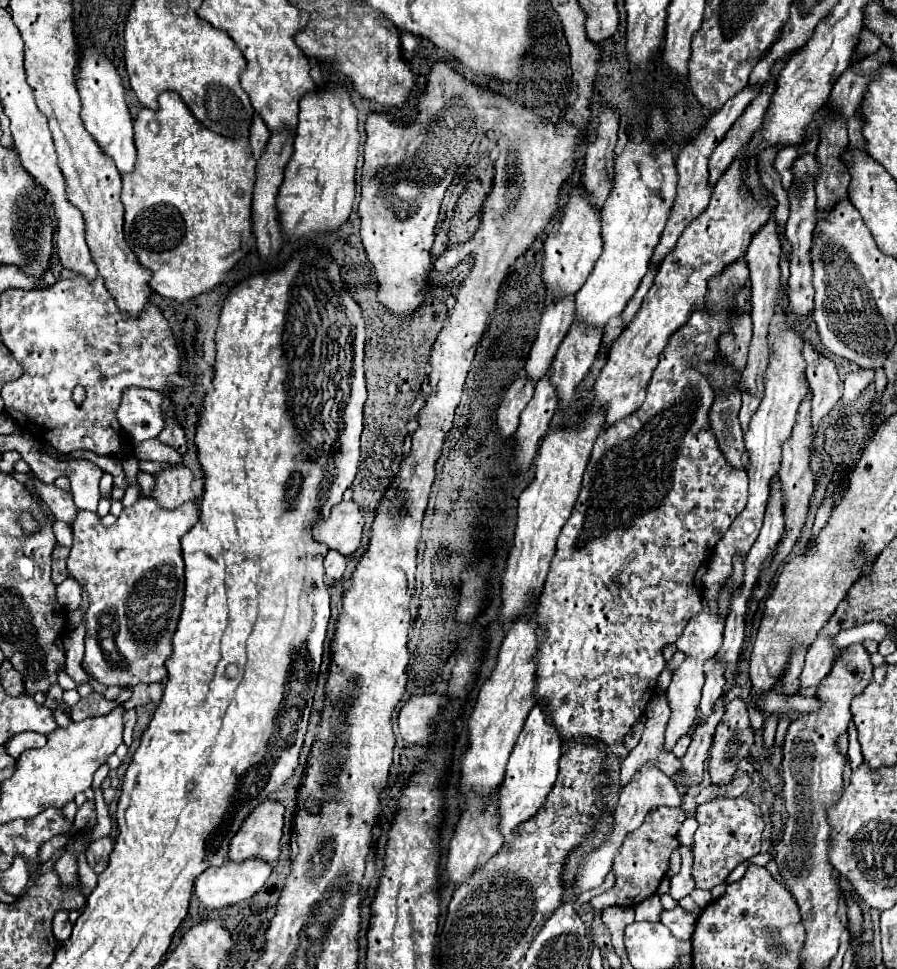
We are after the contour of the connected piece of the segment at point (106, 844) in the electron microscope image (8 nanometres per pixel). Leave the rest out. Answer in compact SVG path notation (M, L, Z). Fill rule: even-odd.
M109 837L91 841L91 843L87 845L87 851L85 851L85 857L87 857L89 867L91 867L95 873L101 873L101 871L107 867L107 861L109 861L109 853L111 853L111 851L113 851L113 841L111 841Z

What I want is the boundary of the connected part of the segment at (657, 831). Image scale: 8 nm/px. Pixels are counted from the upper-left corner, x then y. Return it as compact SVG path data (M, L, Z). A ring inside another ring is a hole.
M653 807L647 817L645 817L645 823L635 829L631 835L627 835L619 855L615 857L613 861L613 873L615 873L615 885L593 897L589 903L593 909L605 909L605 907L611 907L611 905L623 905L623 907L635 907L639 905L641 901L645 901L647 897L651 897L665 871L667 871L667 865L669 865L669 855L671 855L671 849L679 845L677 841L677 831L681 827L681 823L685 821L685 813L681 809L669 809L669 807Z

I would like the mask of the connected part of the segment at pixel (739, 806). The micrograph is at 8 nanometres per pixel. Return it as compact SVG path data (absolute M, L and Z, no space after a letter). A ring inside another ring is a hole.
M715 799L697 807L695 819L699 827L695 831L695 845L693 845L693 879L695 887L713 889L715 885L723 883L725 877L745 859L759 853L761 847L761 833L763 833L763 813L761 809L747 801L747 799Z

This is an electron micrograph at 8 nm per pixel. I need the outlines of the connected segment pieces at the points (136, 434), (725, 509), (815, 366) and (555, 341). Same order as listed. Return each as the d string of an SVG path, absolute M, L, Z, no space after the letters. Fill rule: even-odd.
M129 387L123 391L117 419L133 443L156 438L164 428L164 414L176 416L173 403L164 407L166 400L164 395L150 389Z
M697 311L689 317L687 325L683 325L679 331L675 331L675 335L671 335L667 347L663 349L661 357L659 357L659 365L653 371L653 377L649 381L647 387L647 399L645 403L629 417L615 421L609 429L601 431L601 435L597 437L593 451L591 451L591 459L587 463L587 471L583 475L583 485L577 497L577 503L573 507L573 513L569 517L569 521L565 523L565 527L561 529L561 535L557 539L557 551L555 557L551 561L551 569L549 575L545 579L545 587L543 593L539 597L539 607L537 607L537 671L535 671L535 683L537 683L537 703L543 705L545 715L547 715L547 723L553 723L561 741L569 741L569 739L581 739L581 737L593 737L599 739L607 745L607 751L619 759L625 759L629 755L629 749L623 743L623 737L631 731L631 727L645 715L647 703L653 697L653 689L655 689L655 681L659 677L659 673L665 667L665 659L661 655L661 649L667 643L673 643L683 629L687 627L689 619L701 611L701 597L703 597L703 583L701 583L701 575L703 573L703 563L707 567L711 551L715 547L715 543L723 537L723 533L729 529L729 525L733 523L733 519L743 511L745 503L747 503L747 473L743 469L735 469L731 467L725 457L721 455L717 441L709 429L709 419L707 413L711 409L711 403L715 399L715 393L707 381L705 375L693 371L691 367L687 367L689 361L711 361L717 357L717 337L729 329L729 323L725 319L725 315L705 315L705 311Z
M805 343L805 347L803 347L803 357L807 361L805 375L807 375L807 381L811 385L811 393L813 393L811 437L817 439L821 419L837 405L837 401L841 397L841 387L839 387L839 377L837 377L837 369L835 369L833 361L819 355L809 343Z
M573 297L559 299L545 307L539 321L537 337L531 345L531 351L525 363L527 379L531 379L533 383L537 383L549 371L555 359L555 351L559 349L563 337L567 335L573 323L573 309L575 309Z

